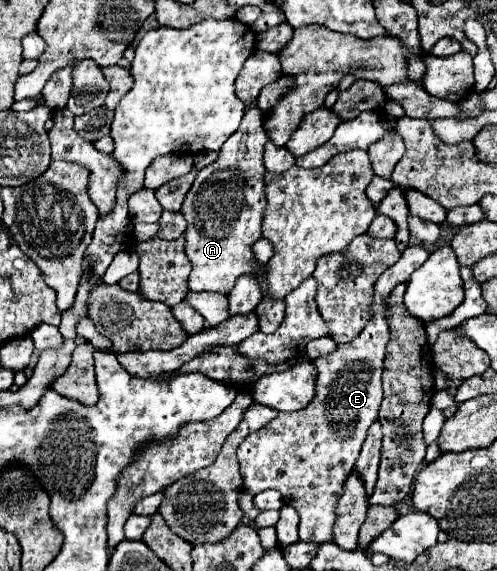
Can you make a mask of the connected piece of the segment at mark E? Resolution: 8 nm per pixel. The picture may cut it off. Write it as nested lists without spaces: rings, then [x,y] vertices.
[[[415,244],[405,248],[401,258],[389,266],[375,282],[375,296],[371,304],[371,320],[361,330],[361,334],[349,342],[349,344],[337,344],[333,352],[327,356],[321,356],[313,360],[313,366],[317,370],[315,376],[315,396],[313,400],[295,412],[279,412],[265,428],[249,434],[241,446],[237,448],[237,458],[241,464],[241,476],[243,476],[243,490],[249,494],[275,488],[281,492],[283,502],[293,506],[299,512],[299,536],[303,542],[331,542],[333,540],[333,528],[337,520],[337,502],[343,494],[345,480],[353,472],[353,464],[357,462],[357,456],[361,452],[363,440],[367,436],[369,426],[377,420],[379,404],[383,398],[381,392],[381,370],[383,370],[383,358],[385,358],[385,346],[389,342],[389,324],[387,324],[387,298],[391,296],[395,284],[407,282],[411,272],[417,270],[425,260],[429,258],[429,252]]]

